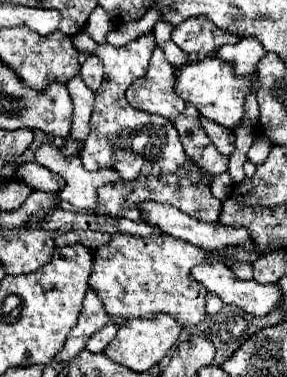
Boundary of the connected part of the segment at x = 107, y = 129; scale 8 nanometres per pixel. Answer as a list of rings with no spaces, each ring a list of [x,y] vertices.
[[[84,32],[72,36],[72,44],[76,46],[76,50],[100,56],[104,64],[104,80],[102,86],[96,90],[96,102],[90,118],[90,134],[84,140],[84,148],[80,152],[84,168],[98,170],[102,166],[114,166],[122,180],[134,180],[142,176],[168,176],[192,164],[192,160],[184,156],[184,148],[180,144],[180,136],[174,124],[164,116],[132,108],[124,96],[126,86],[130,86],[136,78],[144,76],[148,70],[148,62],[156,48],[152,32],[142,34],[138,40],[132,40],[130,44],[120,48],[114,48],[110,44],[100,46]]]

